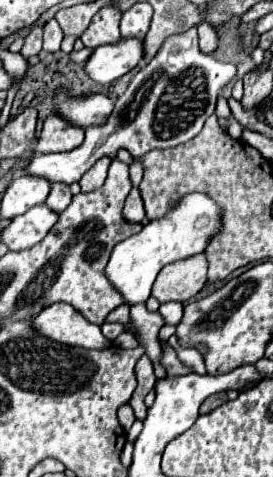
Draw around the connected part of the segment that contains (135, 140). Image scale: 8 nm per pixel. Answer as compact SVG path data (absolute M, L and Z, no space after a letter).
M197 28L187 30L185 34L169 36L155 58L143 66L127 90L117 98L111 118L105 126L87 128L85 140L79 148L61 154L43 154L31 158L31 162L23 168L27 176L45 178L51 184L55 182L79 182L79 178L101 158L115 158L119 148L131 152L131 156L143 156L153 148L173 148L195 138L207 116L215 112L217 96L223 86L233 80L237 74L235 66L221 66L211 56L199 50Z

